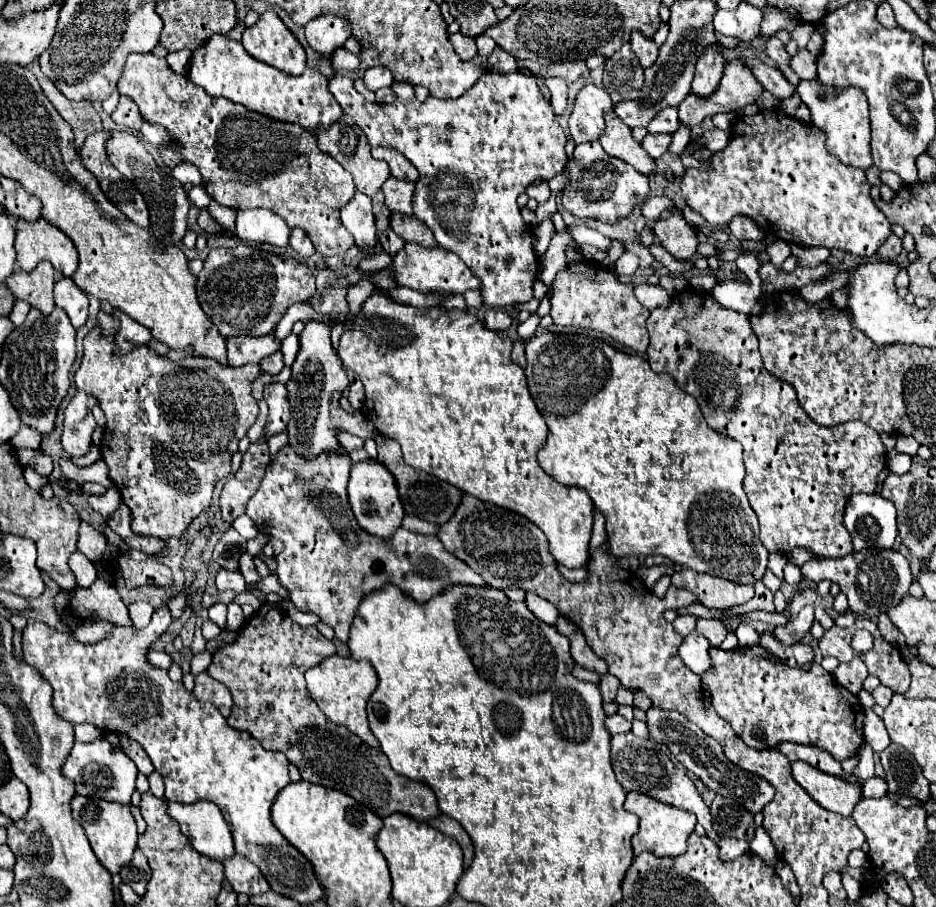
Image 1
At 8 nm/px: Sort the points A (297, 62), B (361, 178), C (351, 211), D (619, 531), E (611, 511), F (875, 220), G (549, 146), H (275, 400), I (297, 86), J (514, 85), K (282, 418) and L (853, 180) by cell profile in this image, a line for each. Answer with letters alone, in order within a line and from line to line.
A
B
C
D E
F L
G J
H K
I

